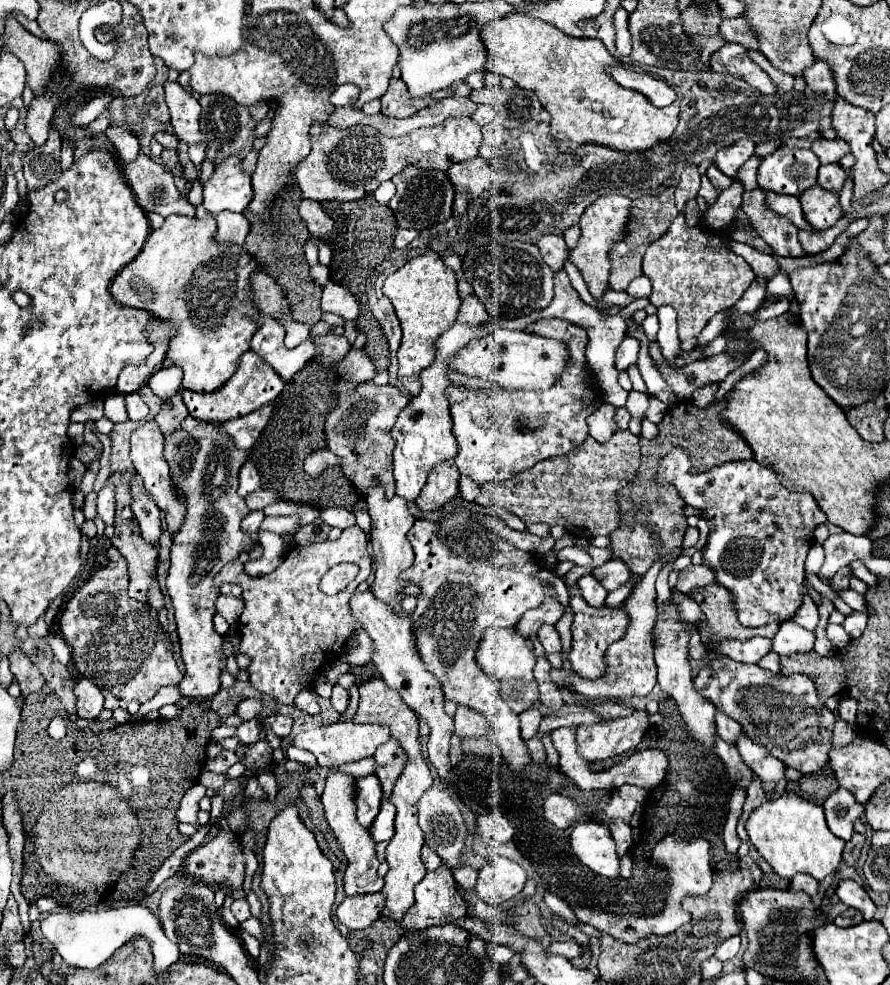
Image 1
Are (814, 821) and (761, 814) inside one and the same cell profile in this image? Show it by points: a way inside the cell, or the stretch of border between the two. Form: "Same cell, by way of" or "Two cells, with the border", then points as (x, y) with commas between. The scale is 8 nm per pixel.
Same cell, by way of (788, 817)

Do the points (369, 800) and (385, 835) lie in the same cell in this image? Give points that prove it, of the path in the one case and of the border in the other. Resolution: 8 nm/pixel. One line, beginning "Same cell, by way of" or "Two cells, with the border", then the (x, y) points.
Two cells, with the border (370, 832), (370, 827), (372, 827), (372, 823), (374, 823), (376, 817), (378, 816), (381, 807), (381, 800), (383, 799), (383, 797)

